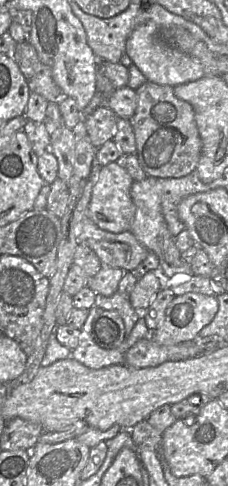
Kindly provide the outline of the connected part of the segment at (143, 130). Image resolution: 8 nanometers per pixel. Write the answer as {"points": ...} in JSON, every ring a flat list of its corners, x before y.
{"points":[[150,81,136,94,137,108,129,121,135,134,135,155,147,176,179,178,193,172,199,163,202,141,191,104,177,98,173,87]]}

